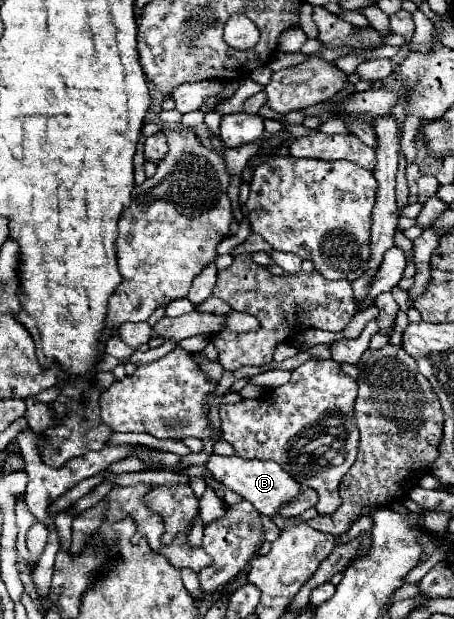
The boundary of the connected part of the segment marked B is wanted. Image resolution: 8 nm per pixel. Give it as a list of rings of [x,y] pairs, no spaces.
[[[211,454],[209,462],[205,466],[217,482],[221,482],[225,488],[237,492],[241,498],[249,500],[255,506],[255,510],[259,510],[261,514],[271,516],[271,518],[279,512],[279,506],[283,502],[289,502],[299,494],[299,484],[273,460]]]

